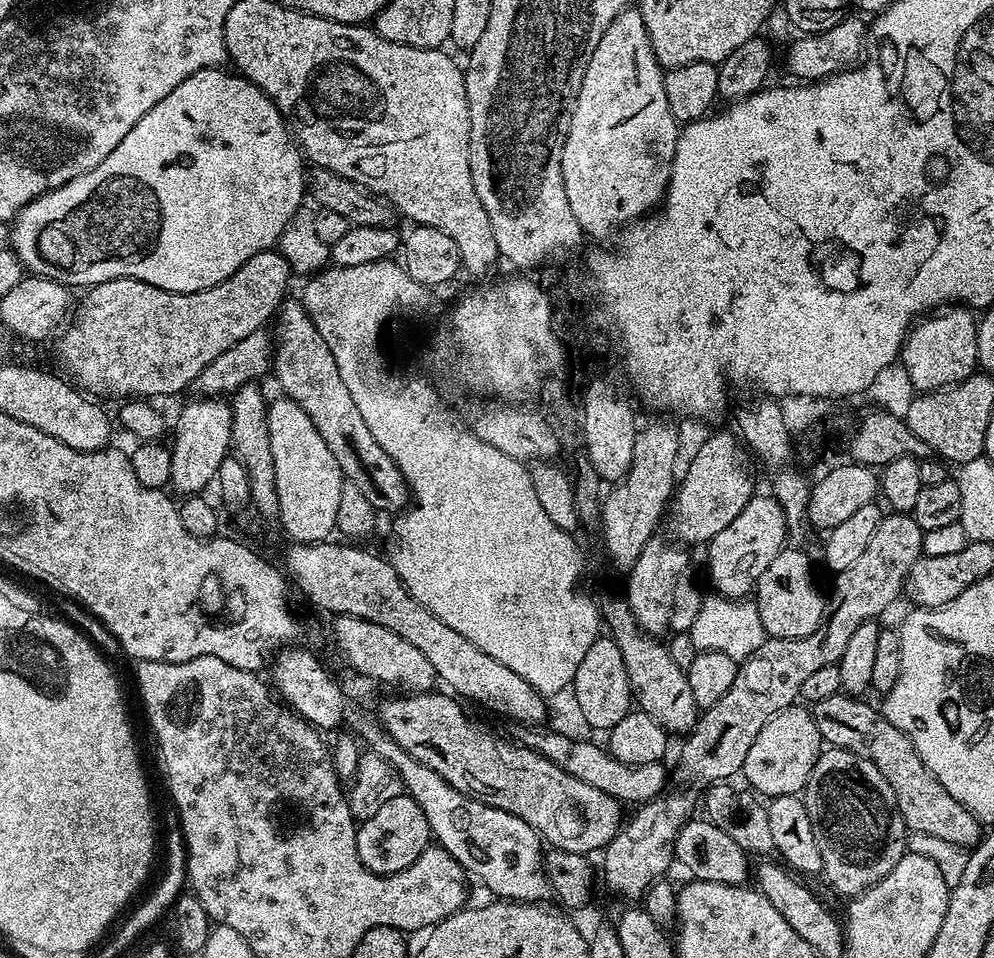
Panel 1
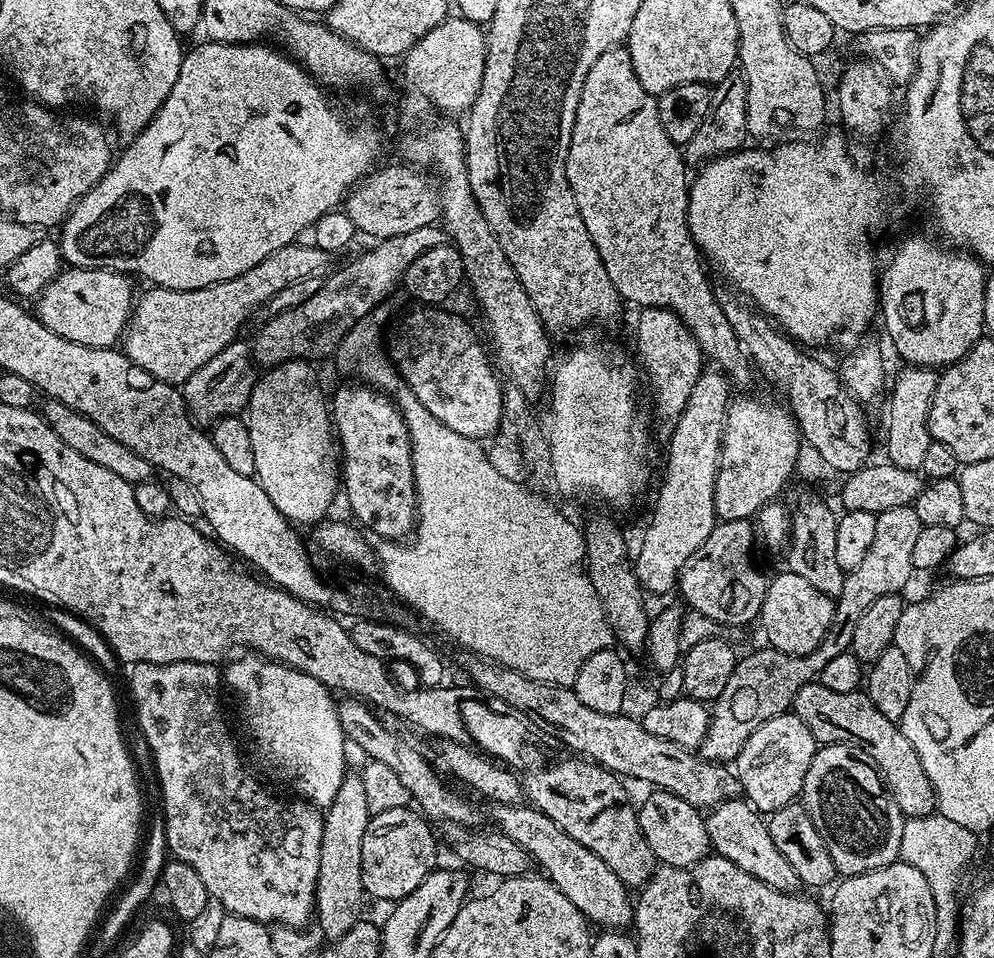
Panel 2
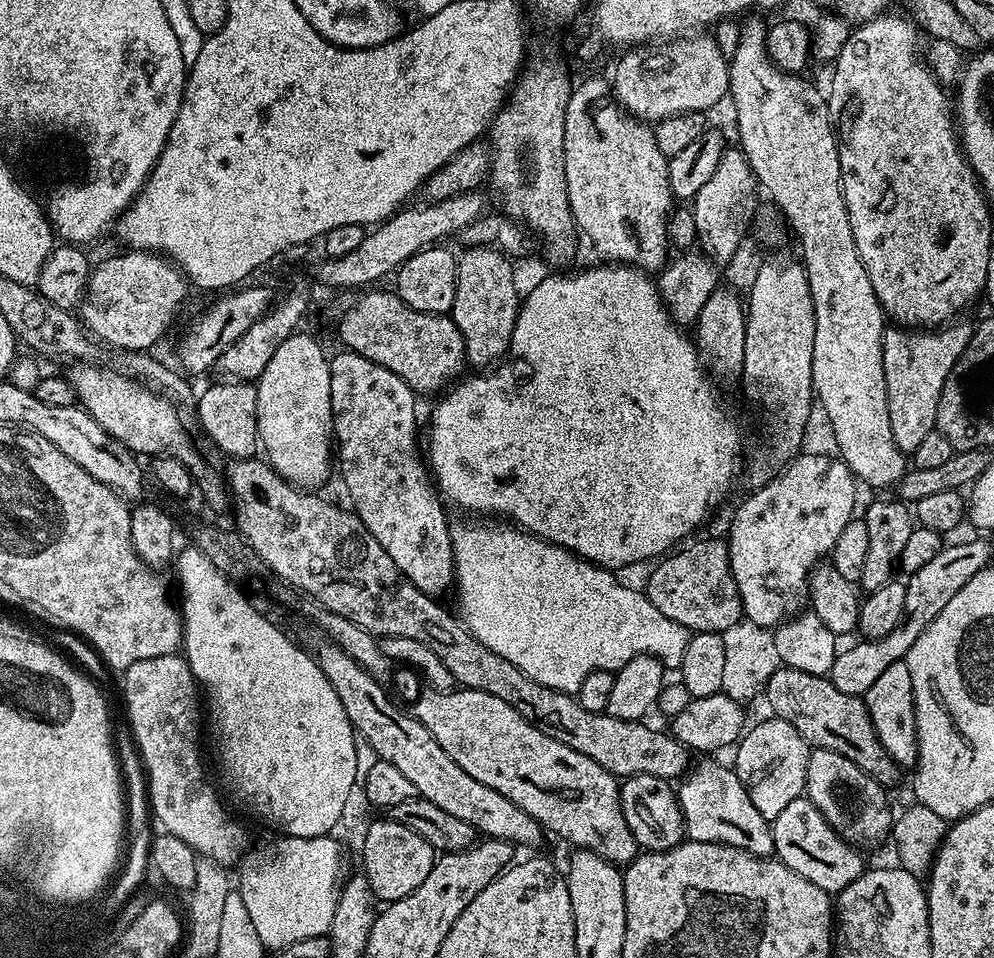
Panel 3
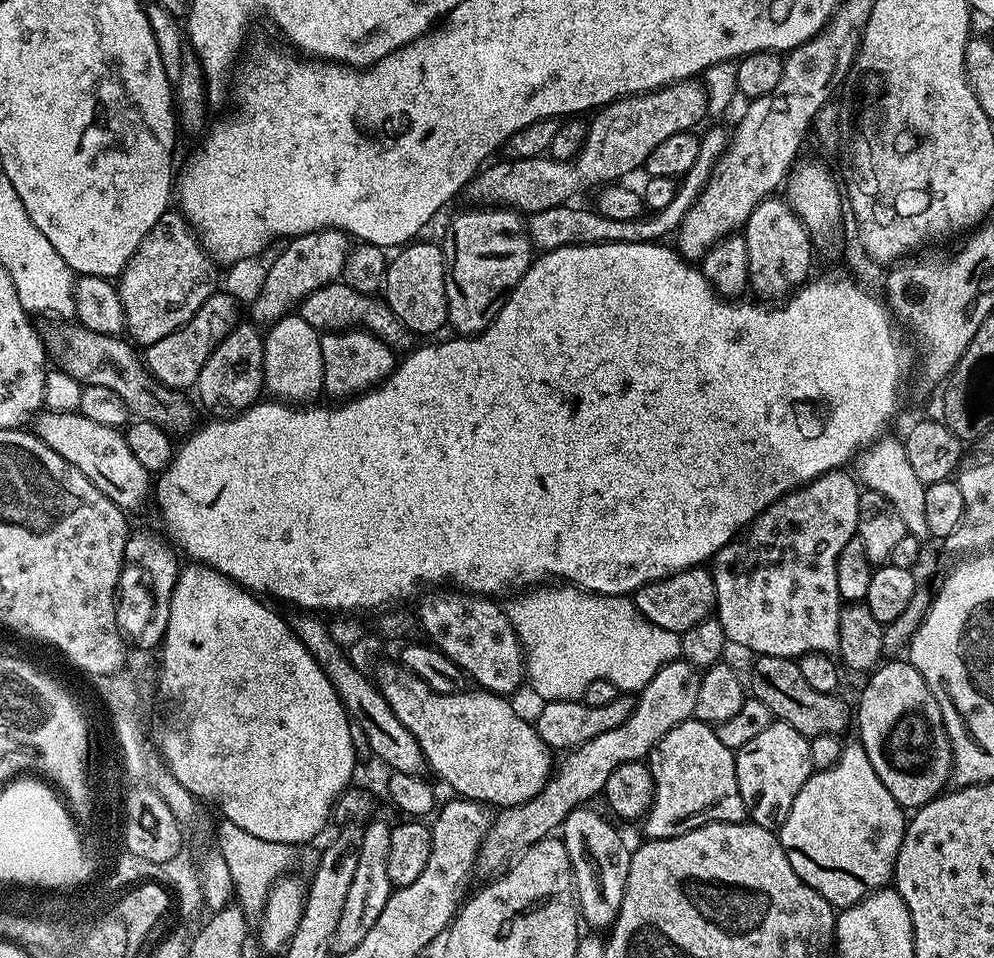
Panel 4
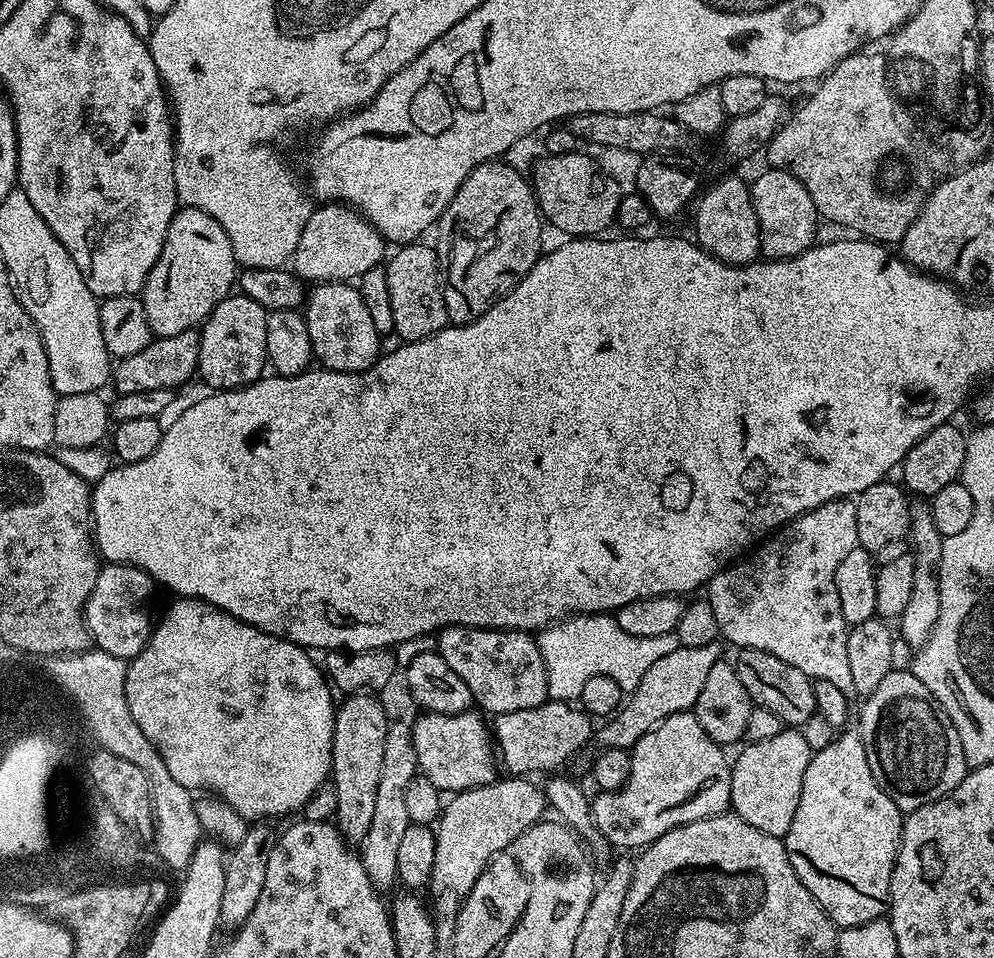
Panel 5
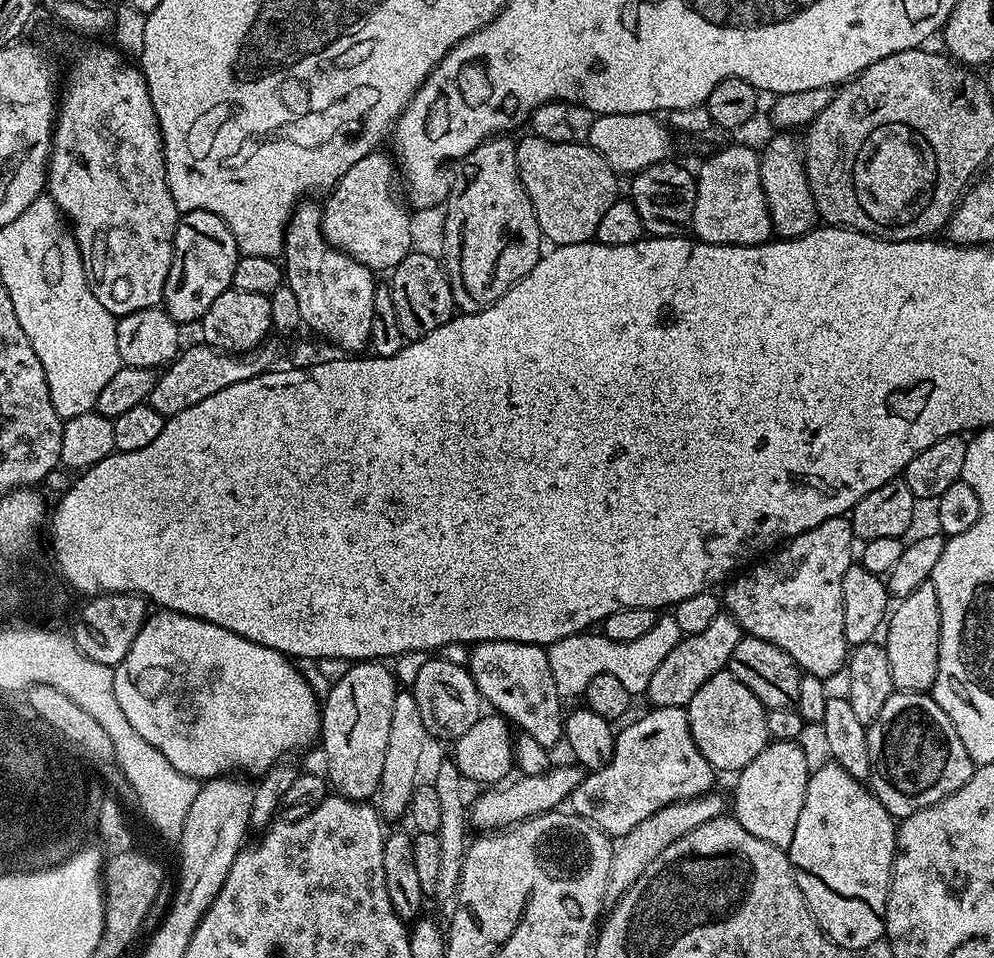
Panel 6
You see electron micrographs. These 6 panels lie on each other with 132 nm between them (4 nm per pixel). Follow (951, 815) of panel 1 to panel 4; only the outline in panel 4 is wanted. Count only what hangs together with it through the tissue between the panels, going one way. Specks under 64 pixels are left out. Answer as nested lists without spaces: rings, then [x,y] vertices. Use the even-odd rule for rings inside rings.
[[[756,656],[750,669],[750,676],[752,676],[751,695],[761,700],[769,708],[771,715],[776,720],[781,720],[790,726],[794,726],[794,730],[798,730],[803,736],[809,738],[831,736],[846,731],[848,724],[850,728],[850,708],[847,708],[839,700],[839,695],[823,692],[822,690],[814,690],[814,686],[810,686],[810,682],[806,682],[806,678],[802,678],[802,670],[795,659],[786,656]]]

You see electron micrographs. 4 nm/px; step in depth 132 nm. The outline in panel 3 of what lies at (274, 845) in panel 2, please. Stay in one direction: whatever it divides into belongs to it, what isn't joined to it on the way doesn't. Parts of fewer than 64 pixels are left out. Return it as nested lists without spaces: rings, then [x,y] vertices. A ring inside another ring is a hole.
[[[183,655],[163,656],[162,658],[142,658],[134,666],[123,669],[124,704],[128,707],[127,723],[132,725],[132,735],[136,738],[136,747],[144,760],[144,770],[148,773],[148,798],[150,812],[155,823],[160,824],[167,835],[186,842],[198,854],[221,866],[239,865],[245,855],[244,832],[240,824],[232,820],[224,809],[222,801],[216,797],[208,776],[204,773],[204,760],[200,757],[200,748],[196,739],[200,736],[200,716],[202,720],[202,696],[188,661]]]

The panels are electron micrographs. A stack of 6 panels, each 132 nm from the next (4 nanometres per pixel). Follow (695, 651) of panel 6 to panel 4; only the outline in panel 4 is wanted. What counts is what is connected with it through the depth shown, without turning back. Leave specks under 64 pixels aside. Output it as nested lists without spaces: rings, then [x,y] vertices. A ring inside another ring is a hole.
[[[671,660],[639,690],[632,714],[622,726],[614,726],[614,730],[606,730],[606,734],[598,734],[598,738],[590,738],[590,742],[571,749],[561,764],[559,761],[558,771],[549,779],[548,785],[533,800],[515,804],[513,808],[500,808],[496,821],[493,824],[491,821],[480,843],[478,866],[480,862],[481,870],[495,873],[505,862],[534,846],[534,842],[549,839],[555,833],[552,831],[555,828],[557,831],[575,808],[587,805],[591,801],[588,799],[603,793],[610,774],[614,774],[618,766],[643,761],[669,730],[684,720],[693,719],[701,677],[687,660]]]

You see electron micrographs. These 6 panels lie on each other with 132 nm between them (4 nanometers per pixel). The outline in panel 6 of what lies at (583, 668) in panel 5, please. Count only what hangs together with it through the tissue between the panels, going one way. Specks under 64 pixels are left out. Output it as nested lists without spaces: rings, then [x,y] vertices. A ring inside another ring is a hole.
[[[672,614],[661,615],[650,634],[642,634],[642,638],[634,638],[634,642],[618,642],[611,640],[609,636],[595,636],[594,633],[592,630],[577,632],[575,636],[562,638],[547,649],[550,674],[554,674],[554,686],[558,686],[561,698],[583,697],[594,674],[614,674],[614,678],[618,678],[618,682],[622,682],[626,690],[633,694],[647,693],[650,678],[654,678],[654,670],[662,666],[666,654],[670,654],[670,650],[674,650],[674,646],[678,646],[682,639],[678,622]]]

